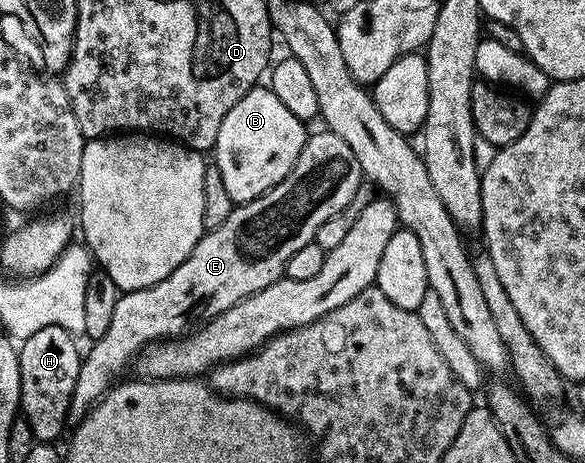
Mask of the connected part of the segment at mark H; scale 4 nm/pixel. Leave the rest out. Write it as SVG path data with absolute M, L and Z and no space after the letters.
M42 327L18 349L20 358L20 407L19 412L30 423L37 442L56 443L69 424L70 399L74 395L74 383L78 383L78 371L82 360L81 350L76 350L77 338L62 327Z

